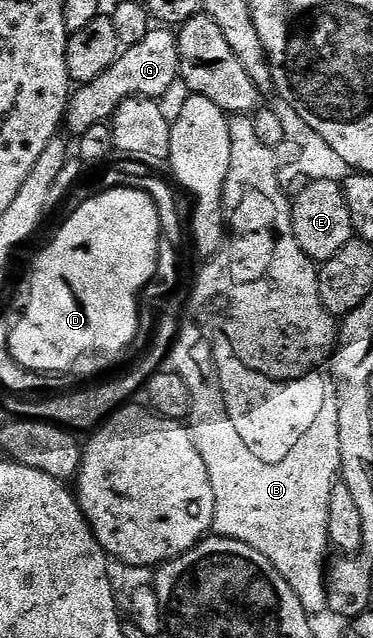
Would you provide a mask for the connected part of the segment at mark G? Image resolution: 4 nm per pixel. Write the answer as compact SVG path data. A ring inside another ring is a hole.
M151 29L143 40L128 46L126 50L119 54L117 61L113 61L113 65L109 65L109 69L105 69L105 73L101 73L101 77L93 77L93 81L74 88L71 101L67 104L67 117L65 120L66 130L71 130L72 136L81 136L89 129L93 129L93 125L98 123L107 123L118 111L119 106L127 99L142 97L156 101L162 100L162 95L174 83L177 83L179 79L179 40L174 30L165 30L169 31Z

